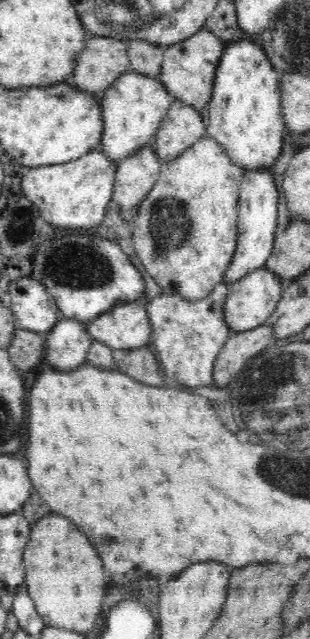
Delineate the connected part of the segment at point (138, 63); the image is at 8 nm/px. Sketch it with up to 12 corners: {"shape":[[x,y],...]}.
{"shape":[[141,39],[125,41],[130,68],[159,76],[165,49]]}

